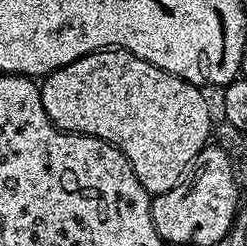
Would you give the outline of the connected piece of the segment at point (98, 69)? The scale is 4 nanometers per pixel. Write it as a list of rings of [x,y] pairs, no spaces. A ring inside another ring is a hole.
[[[98,50],[86,56],[80,56],[75,62],[71,62],[67,66],[55,70],[51,75],[44,77],[40,81],[39,87],[43,98],[43,110],[47,110],[47,114],[54,126],[61,128],[65,132],[75,132],[83,136],[94,136],[100,140],[106,140],[114,148],[118,148],[129,159],[129,165],[133,167],[133,173],[137,175],[141,185],[150,194],[174,191],[178,187],[177,183],[180,182],[181,175],[188,170],[189,164],[191,168],[198,154],[210,143],[209,104],[205,101],[204,94],[201,93],[204,91],[198,85],[188,84],[183,78],[179,78],[167,70],[159,70],[159,66],[155,66],[151,62],[147,62],[143,58],[124,50]]]

